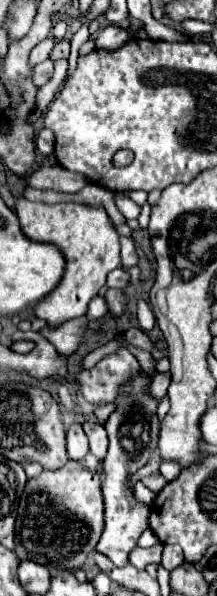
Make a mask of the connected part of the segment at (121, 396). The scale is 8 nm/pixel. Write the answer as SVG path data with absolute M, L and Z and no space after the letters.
M140 368L132 380L124 382L114 400L116 410L104 422L104 428L108 432L108 440L110 440L108 454L104 458L106 480L102 484L104 506L106 506L106 526L104 526L102 538L96 546L96 552L108 556L116 566L128 564L130 550L136 546L136 540L140 538L140 534L148 528L150 510L148 510L148 506L134 500L132 492L126 488L126 480L130 474L134 474L138 468L142 468L156 450L160 420L156 416L158 400L154 400L148 394L150 380L152 380L152 374L148 374Z

